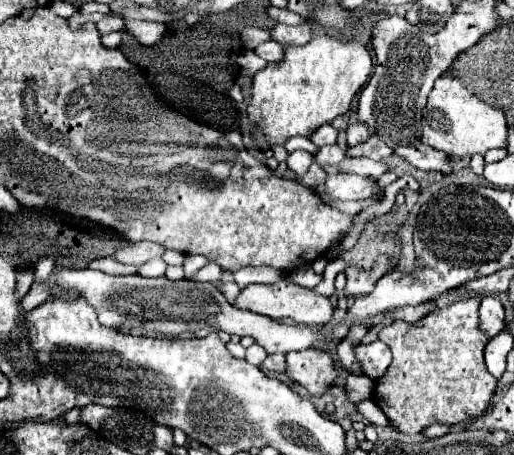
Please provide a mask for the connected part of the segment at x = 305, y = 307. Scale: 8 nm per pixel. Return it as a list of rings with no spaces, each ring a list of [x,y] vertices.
[[[279,280],[275,284],[249,284],[237,296],[237,308],[245,308],[257,314],[265,314],[271,318],[291,318],[303,324],[327,324],[333,316],[333,306],[329,298],[313,294],[311,290],[291,284],[289,280]]]

